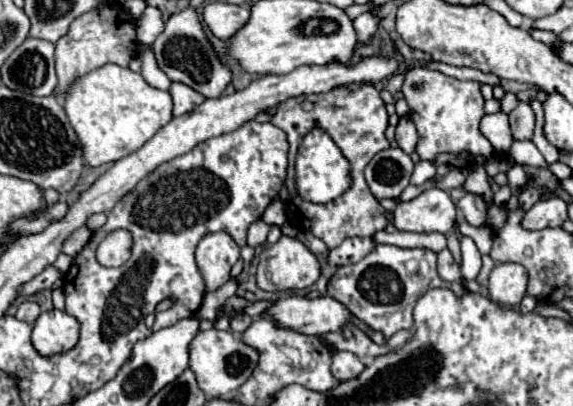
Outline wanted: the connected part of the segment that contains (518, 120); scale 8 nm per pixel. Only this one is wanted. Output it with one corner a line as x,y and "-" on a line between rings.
519,101
519,105
509,113
509,127
515,139
531,139
535,129
535,113
529,103

